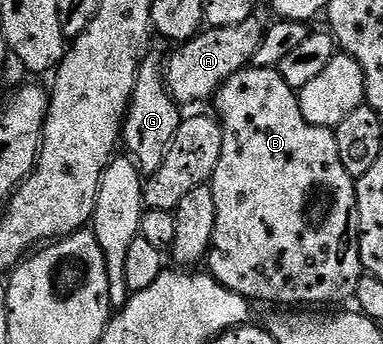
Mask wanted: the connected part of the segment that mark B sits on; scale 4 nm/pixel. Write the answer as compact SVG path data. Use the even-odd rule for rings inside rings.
M269 66L247 68L233 74L218 89L218 93L212 99L212 105L218 109L216 117L222 124L222 151L214 177L208 183L216 200L214 240L208 255L209 273L232 292L255 303L279 302L277 305L282 308L294 308L299 304L306 308L322 308L325 307L322 306L325 302L346 302L349 298L351 301L357 295L358 285L364 276L358 247L358 192L355 179L351 178L344 164L340 164L340 148L336 148L334 130L308 124L308 120L304 120L304 112L300 112L297 93L286 83L278 69Z

